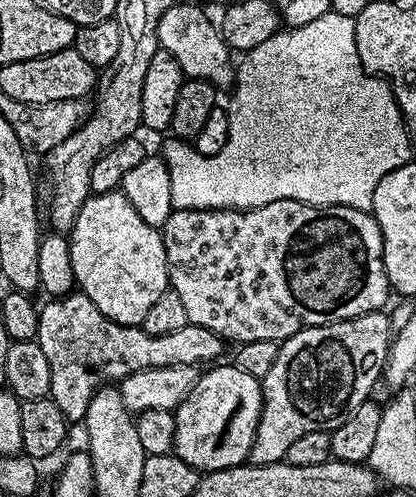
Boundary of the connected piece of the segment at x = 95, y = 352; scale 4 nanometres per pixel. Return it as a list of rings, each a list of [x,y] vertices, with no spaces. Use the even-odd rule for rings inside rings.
[[[73,290],[66,296],[58,296],[45,300],[39,308],[39,330],[37,331],[37,345],[43,350],[47,363],[51,365],[51,386],[48,397],[63,410],[66,420],[70,422],[84,421],[87,406],[97,389],[110,382],[120,382],[125,377],[135,374],[139,370],[148,368],[162,368],[163,366],[209,366],[222,359],[221,351],[227,348],[226,341],[216,336],[198,324],[183,326],[183,330],[174,330],[172,334],[147,334],[140,326],[120,324],[107,318],[80,290]]]

